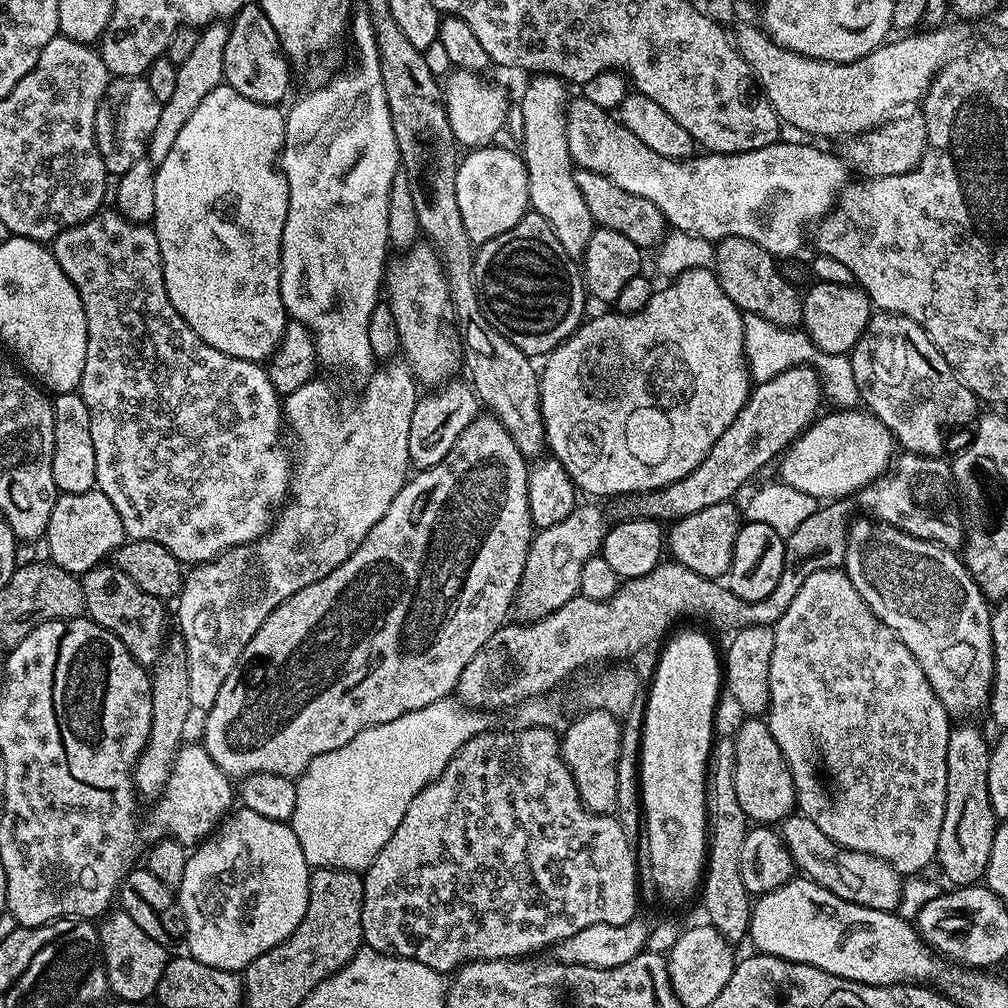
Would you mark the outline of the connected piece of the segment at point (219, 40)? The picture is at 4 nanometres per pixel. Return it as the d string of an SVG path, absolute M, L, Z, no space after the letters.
M224 22L209 24L199 33L194 50L187 59L178 66L178 79L174 81L174 95L170 102L161 104L158 114L158 126L154 126L154 134L150 134L146 158L153 165L166 159L174 147L174 141L182 131L182 126L194 114L194 110L202 103L202 98L210 94L219 84L224 83L224 59L226 58L226 38L229 25Z

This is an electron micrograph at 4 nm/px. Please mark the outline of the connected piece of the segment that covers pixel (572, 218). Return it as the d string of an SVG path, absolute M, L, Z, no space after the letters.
M547 74L537 75L528 84L520 100L520 116L524 119L522 155L528 171L528 203L531 211L542 214L554 230L562 250L574 258L583 257L598 225L592 219L590 206L578 190L572 155L568 149L568 121L565 116L565 81Z

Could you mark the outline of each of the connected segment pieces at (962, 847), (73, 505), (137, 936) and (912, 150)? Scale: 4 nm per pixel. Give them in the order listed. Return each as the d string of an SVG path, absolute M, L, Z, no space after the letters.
M972 722L957 723L960 725L949 731L946 746L946 810L935 863L944 867L944 876L952 886L975 885L987 873L998 827L988 789L990 740L968 723Z
M98 490L82 494L60 494L50 514L46 541L51 563L62 570L83 574L105 563L104 556L111 557L117 548L126 543L126 533L114 502Z
M112 910L99 921L100 949L104 955L104 965L108 975L111 995L121 996L124 1000L144 1000L157 995L159 980L170 959L169 949L162 947L130 914L123 910Z
M912 110L909 116L896 114L887 122L862 132L858 136L847 137L843 141L842 159L853 173L864 178L886 178L890 174L906 174L918 166L924 151L928 149L926 118L923 111Z

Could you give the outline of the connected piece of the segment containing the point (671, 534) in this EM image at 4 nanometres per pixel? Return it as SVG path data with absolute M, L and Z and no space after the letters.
M729 502L718 506L706 506L706 510L698 510L698 514L690 514L675 521L666 532L666 548L670 556L672 552L671 559L694 570L694 574L702 574L709 578L727 577L732 565L732 547L742 523L741 509L736 509L734 505L735 503Z

